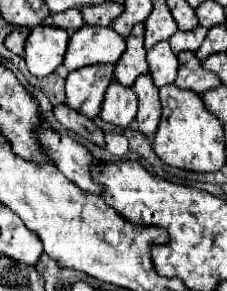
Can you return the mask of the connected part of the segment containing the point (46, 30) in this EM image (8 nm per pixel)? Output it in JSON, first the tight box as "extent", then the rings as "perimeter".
{"extent":[24,25,68,77],"perimeter":[[[50,25],[34,27],[24,45],[24,59],[28,71],[36,77],[50,75],[64,61],[66,45],[68,31]]]}

